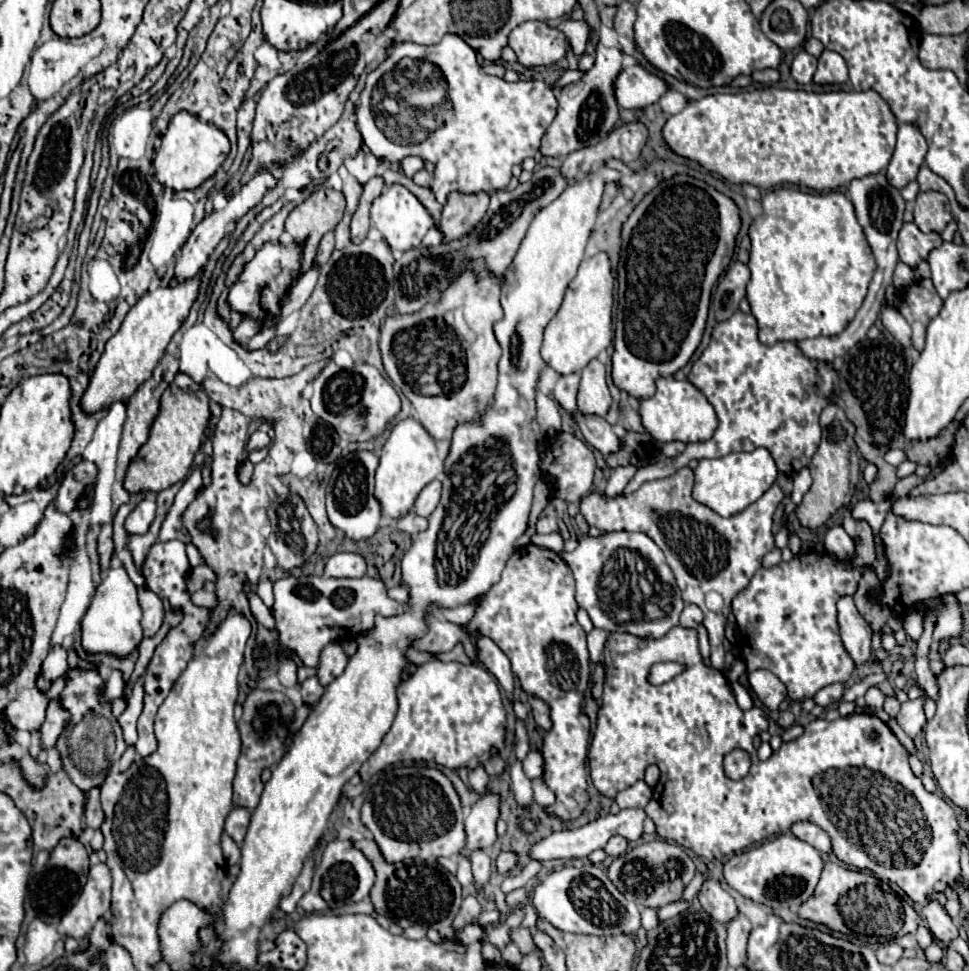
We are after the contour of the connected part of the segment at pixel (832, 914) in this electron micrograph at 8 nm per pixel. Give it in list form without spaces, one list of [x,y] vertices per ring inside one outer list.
[[[828,862],[822,870],[814,896],[800,906],[798,916],[846,934],[846,932],[850,932],[850,928],[846,926],[846,922],[842,918],[838,900],[848,896],[848,892],[856,890],[858,886],[860,886],[860,872],[854,872],[840,864]]]

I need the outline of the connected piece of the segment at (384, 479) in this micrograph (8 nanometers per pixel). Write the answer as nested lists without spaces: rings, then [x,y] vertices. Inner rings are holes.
[[[406,418],[392,428],[390,438],[382,446],[380,466],[376,470],[376,492],[374,492],[386,518],[400,520],[404,514],[410,514],[414,510],[416,494],[420,494],[420,490],[444,470],[444,462],[438,458],[436,452],[438,450],[434,446],[434,440],[418,420]]]

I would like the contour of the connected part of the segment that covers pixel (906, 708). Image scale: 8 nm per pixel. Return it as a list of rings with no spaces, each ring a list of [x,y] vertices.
[[[922,698],[904,702],[902,708],[900,708],[900,712],[898,712],[898,716],[896,716],[896,722],[898,722],[898,726],[900,726],[910,738],[914,738],[916,734],[920,734],[920,730],[922,730],[924,724],[926,724],[924,710],[922,710]]]

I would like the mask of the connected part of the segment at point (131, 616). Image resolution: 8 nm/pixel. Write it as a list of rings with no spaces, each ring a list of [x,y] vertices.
[[[124,566],[110,568],[102,584],[96,588],[96,596],[82,620],[82,646],[86,652],[110,652],[116,656],[128,656],[142,640],[140,628],[142,610],[138,604],[138,588],[130,580]]]

